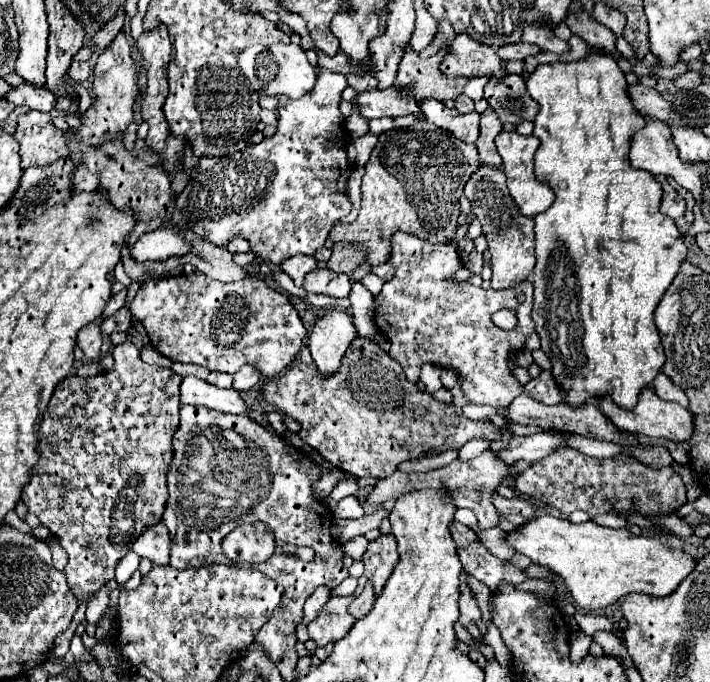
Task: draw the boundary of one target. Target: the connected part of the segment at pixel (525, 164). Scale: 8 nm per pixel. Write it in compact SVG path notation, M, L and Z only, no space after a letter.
M500 131L496 137L496 147L504 161L504 173L508 177L510 195L516 201L516 205L520 207L520 213L528 215L528 217L534 217L540 211L546 211L550 207L550 203L554 201L554 191L550 191L550 185L540 183L540 179L534 175L534 153L536 153L538 145L540 143L534 135L524 137L518 131Z

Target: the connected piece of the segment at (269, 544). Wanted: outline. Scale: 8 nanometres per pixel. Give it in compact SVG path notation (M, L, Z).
M244 523L222 541L222 551L232 563L264 563L276 551L276 539L266 523Z

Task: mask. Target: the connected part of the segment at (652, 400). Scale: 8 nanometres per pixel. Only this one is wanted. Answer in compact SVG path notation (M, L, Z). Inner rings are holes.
M644 387L642 393L638 395L638 403L634 409L630 411L624 411L624 407L618 407L610 395L606 395L604 399L596 399L596 405L598 409L622 431L628 431L628 433L642 433L642 435L650 435L650 437L664 437L664 439L670 439L670 441L684 441L684 439L690 439L692 435L692 413L686 411L684 407L678 407L676 403L668 403L668 401L662 401L654 387Z

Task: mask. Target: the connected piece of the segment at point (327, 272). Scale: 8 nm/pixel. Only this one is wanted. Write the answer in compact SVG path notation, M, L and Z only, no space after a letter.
M316 269L306 275L304 289L308 293L322 293L332 297L348 297L350 293L350 279L344 273L336 273L332 269Z

